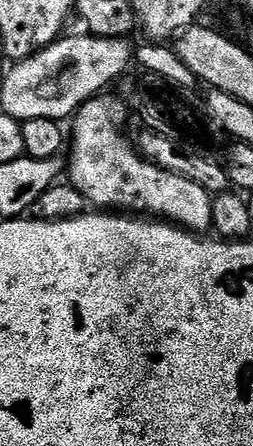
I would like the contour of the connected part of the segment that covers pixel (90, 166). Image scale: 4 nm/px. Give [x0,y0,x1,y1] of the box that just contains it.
[66,94,212,234]

